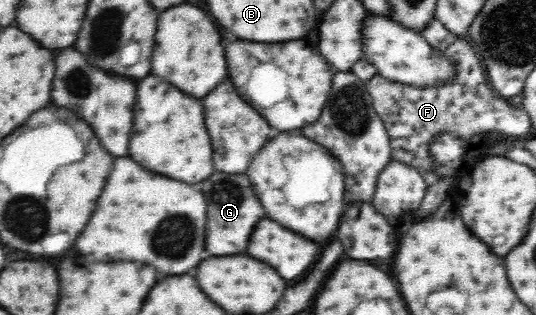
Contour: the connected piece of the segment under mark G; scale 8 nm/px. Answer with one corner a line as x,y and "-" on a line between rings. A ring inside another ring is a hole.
214,173
212,177
208,177
206,181
202,181
200,185
195,185
202,189
206,203
208,203
208,221
206,221
206,251
210,255
234,255
234,253
244,253
244,249
248,247
248,241
254,233
256,223
266,217
264,207
260,205
260,201
256,199
252,185
248,181
246,175
226,175
226,173

